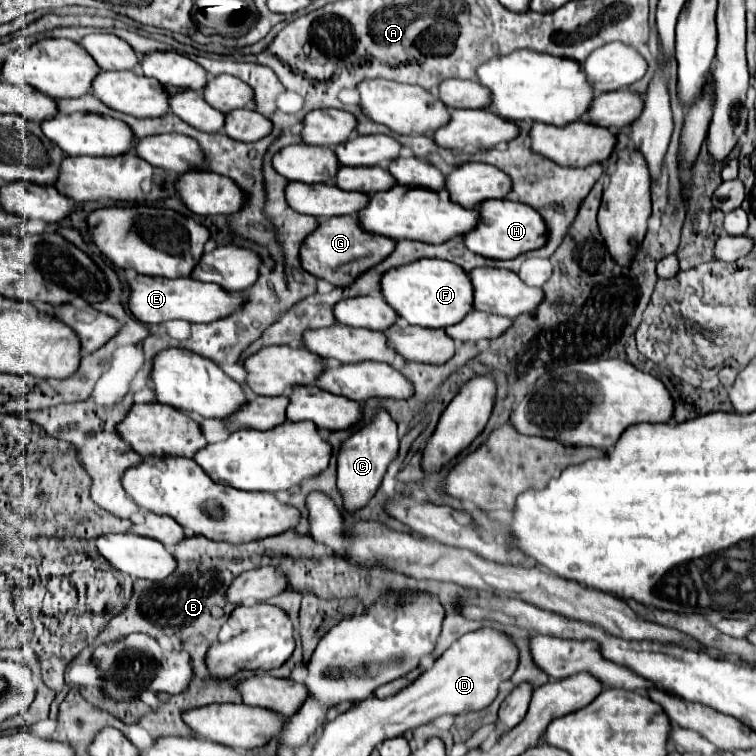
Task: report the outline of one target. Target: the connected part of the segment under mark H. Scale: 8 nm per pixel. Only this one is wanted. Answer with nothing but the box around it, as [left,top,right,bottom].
[465,199,547,259]

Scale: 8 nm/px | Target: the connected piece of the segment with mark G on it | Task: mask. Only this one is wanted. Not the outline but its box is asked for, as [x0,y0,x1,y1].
[301,215,397,287]

